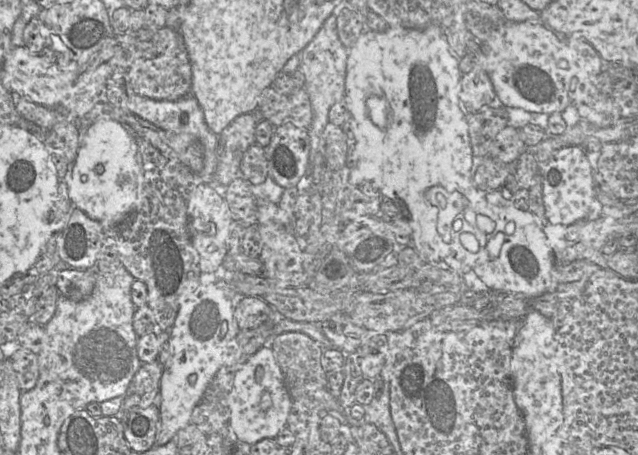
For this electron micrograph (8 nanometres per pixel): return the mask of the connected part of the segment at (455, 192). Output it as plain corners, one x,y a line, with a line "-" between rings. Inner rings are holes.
430,25
425,29
407,29
403,27
389,27
384,32
364,30
356,43
348,49
345,95
344,100
353,119
353,134
358,153
358,164
350,171
347,184
359,188
362,184
370,182
376,184
383,199
392,199
402,204
403,216
409,221
412,229
412,241
419,254
430,264
437,268
449,269
446,260
448,257
456,259
456,253
449,247
451,230
461,230
464,210
469,207
468,201
477,201
487,198
489,192
477,188
473,182
472,169
475,157
472,152
469,137
468,115
461,106
462,73
459,69
459,58
451,51
443,31
437,25

